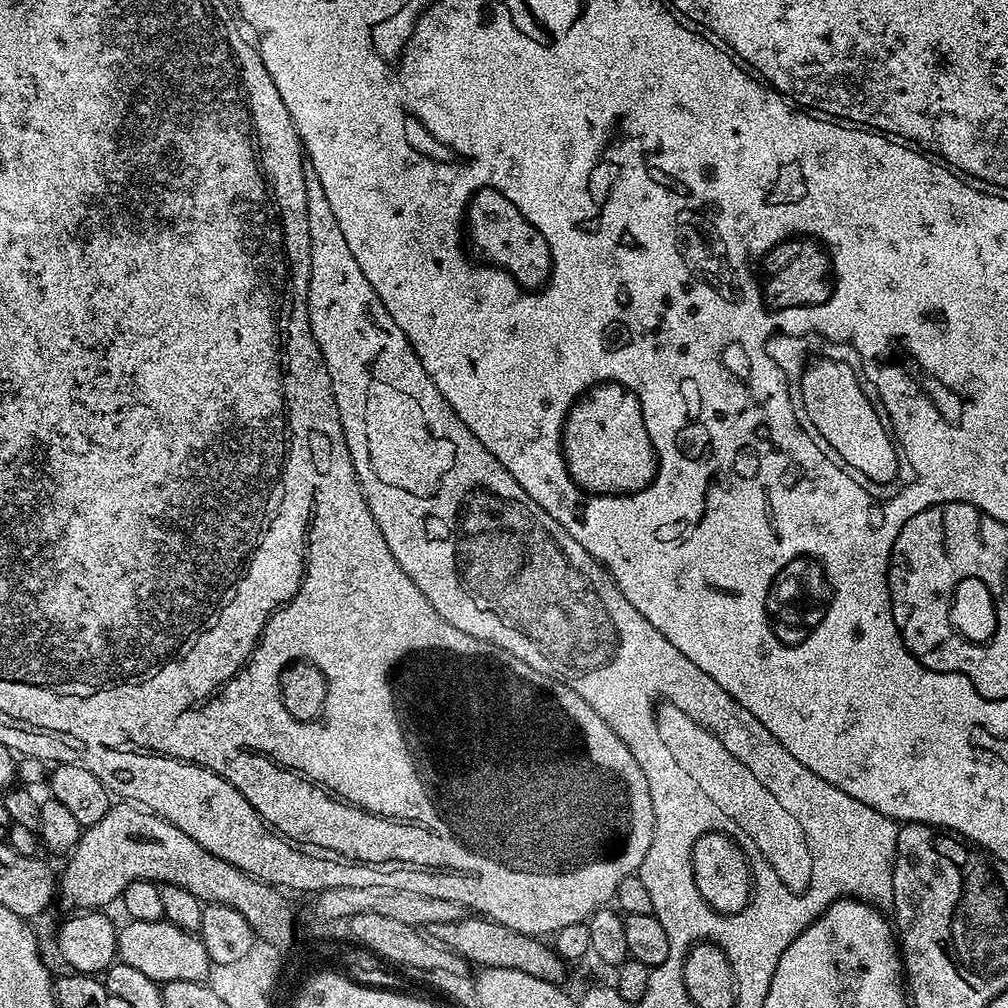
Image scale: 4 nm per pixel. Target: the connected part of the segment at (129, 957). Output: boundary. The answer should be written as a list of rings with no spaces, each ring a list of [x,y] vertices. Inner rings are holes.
[[[165,918],[158,921],[129,919],[126,924],[116,934],[116,955],[119,963],[134,966],[134,970],[142,970],[146,978],[155,980],[161,986],[172,980],[204,982],[209,979],[207,976],[210,961],[206,946],[200,941],[199,935],[179,928]]]

